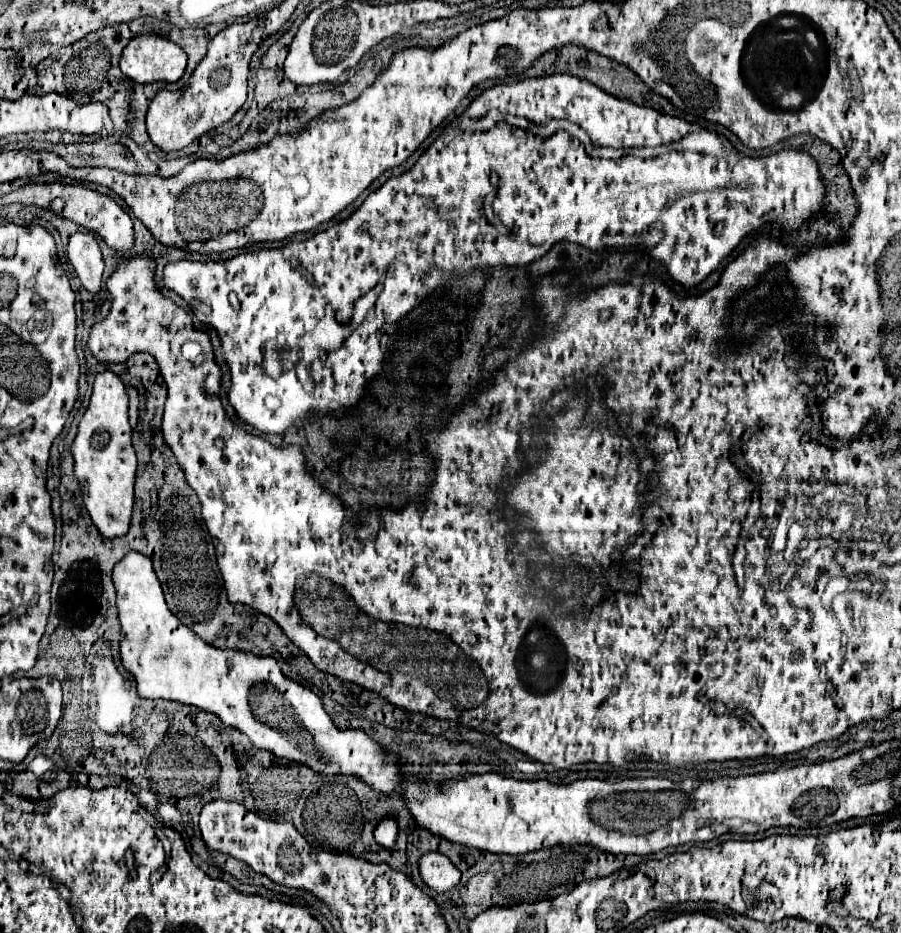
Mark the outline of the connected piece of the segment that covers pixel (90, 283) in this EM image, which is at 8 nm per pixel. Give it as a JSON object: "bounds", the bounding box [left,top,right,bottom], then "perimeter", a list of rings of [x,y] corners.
{"bounds":[67,232,104,290],"perimeter":[[[77,232],[67,246],[67,258],[87,290],[99,290],[104,262],[99,244],[91,233]]]}

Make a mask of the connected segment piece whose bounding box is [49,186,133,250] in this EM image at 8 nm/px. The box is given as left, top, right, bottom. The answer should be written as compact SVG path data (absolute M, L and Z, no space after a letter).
M59 186L59 194L51 202L49 210L55 212L57 216L73 220L79 226L99 234L107 242L107 246L111 246L113 250L131 250L133 248L133 222L131 222L129 214L107 194L93 192L85 186Z

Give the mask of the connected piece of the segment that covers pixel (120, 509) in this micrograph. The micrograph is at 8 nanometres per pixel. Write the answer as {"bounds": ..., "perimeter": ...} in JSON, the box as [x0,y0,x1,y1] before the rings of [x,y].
{"bounds":[71,370,137,538],"perimeter":[[[111,370],[97,374],[89,408],[79,422],[77,438],[71,446],[75,458],[75,476],[81,482],[87,510],[105,538],[123,536],[129,530],[133,510],[137,454],[131,444],[127,402],[129,398],[125,384],[117,374],[113,374]]]}

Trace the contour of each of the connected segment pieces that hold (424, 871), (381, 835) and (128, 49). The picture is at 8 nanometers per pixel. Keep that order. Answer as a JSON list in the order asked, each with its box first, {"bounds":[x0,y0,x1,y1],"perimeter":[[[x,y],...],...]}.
[{"bounds":[419,852,461,892],"perimeter":[[[427,852],[419,858],[419,874],[423,882],[435,892],[447,892],[459,884],[461,872],[441,852]]]},{"bounds":[374,817,398,850],"perimeter":[[[391,817],[383,818],[383,822],[379,822],[374,831],[374,838],[383,848],[391,850],[395,846],[398,836],[398,826],[395,819]]]},{"bounds":[119,34,187,84],"perimeter":[[[139,34],[135,38],[131,38],[131,42],[125,46],[121,60],[119,60],[121,72],[139,84],[147,84],[147,82],[177,82],[187,66],[187,54],[183,52],[183,48],[179,48],[175,42],[171,42],[167,36],[159,36],[159,34]]]}]

